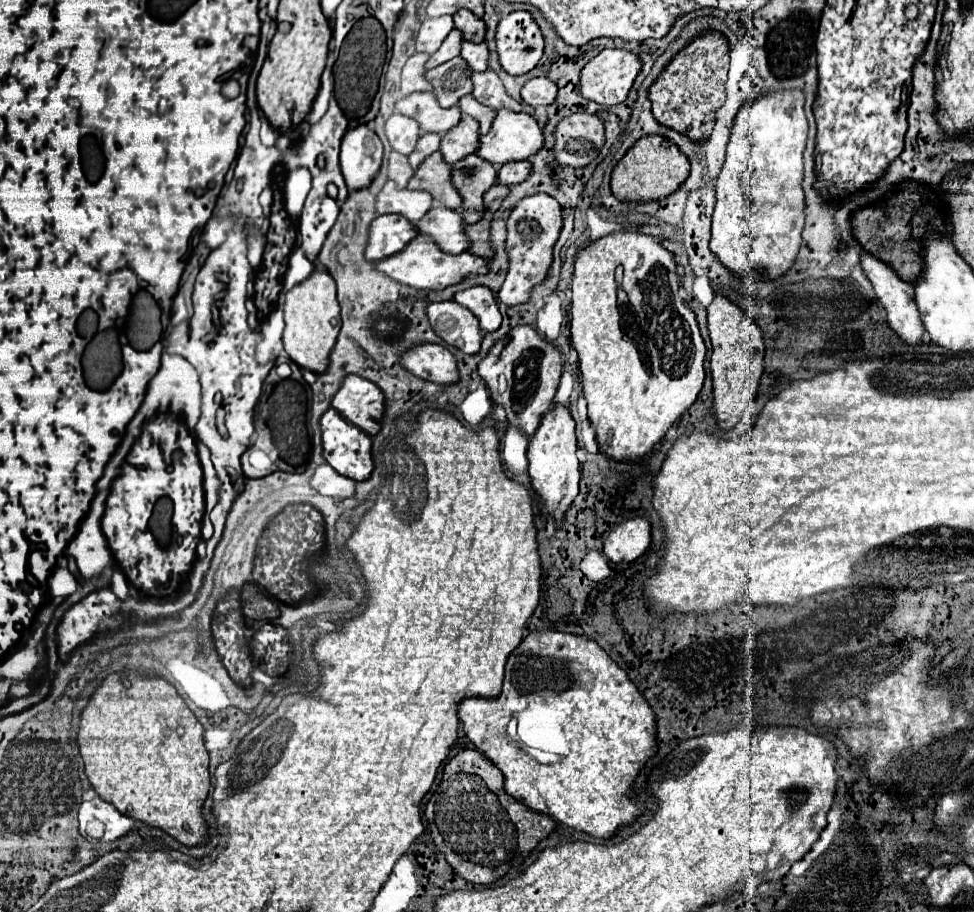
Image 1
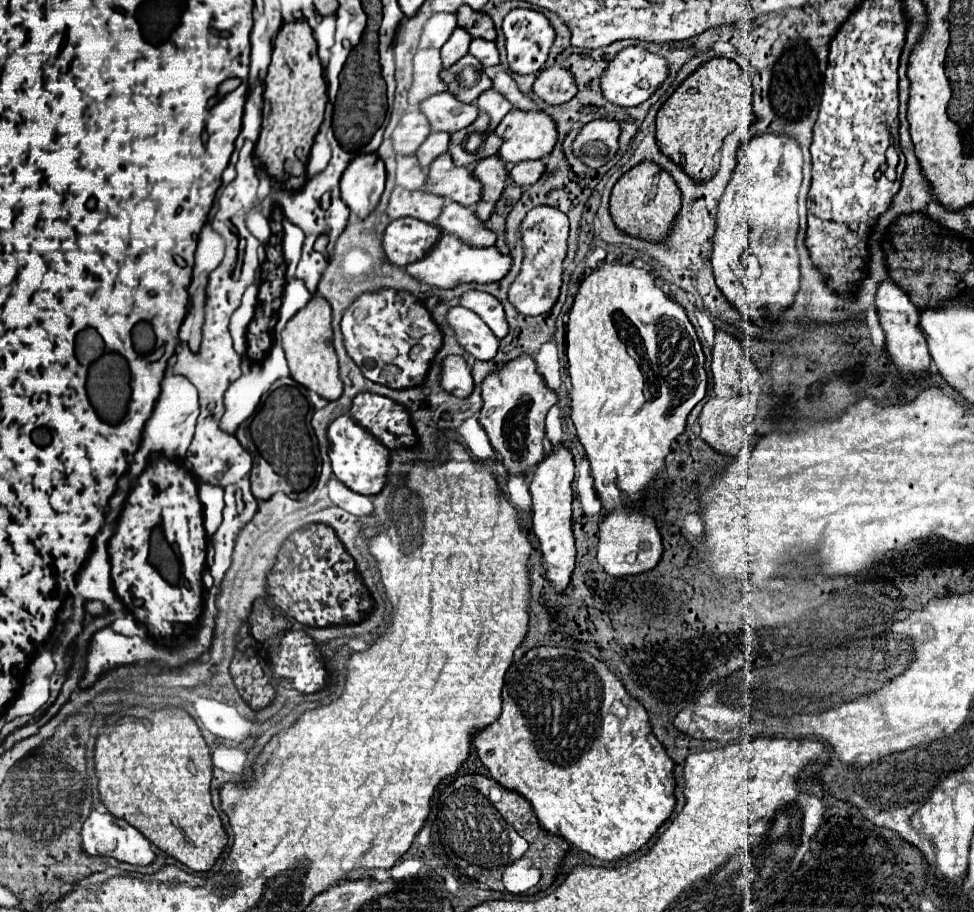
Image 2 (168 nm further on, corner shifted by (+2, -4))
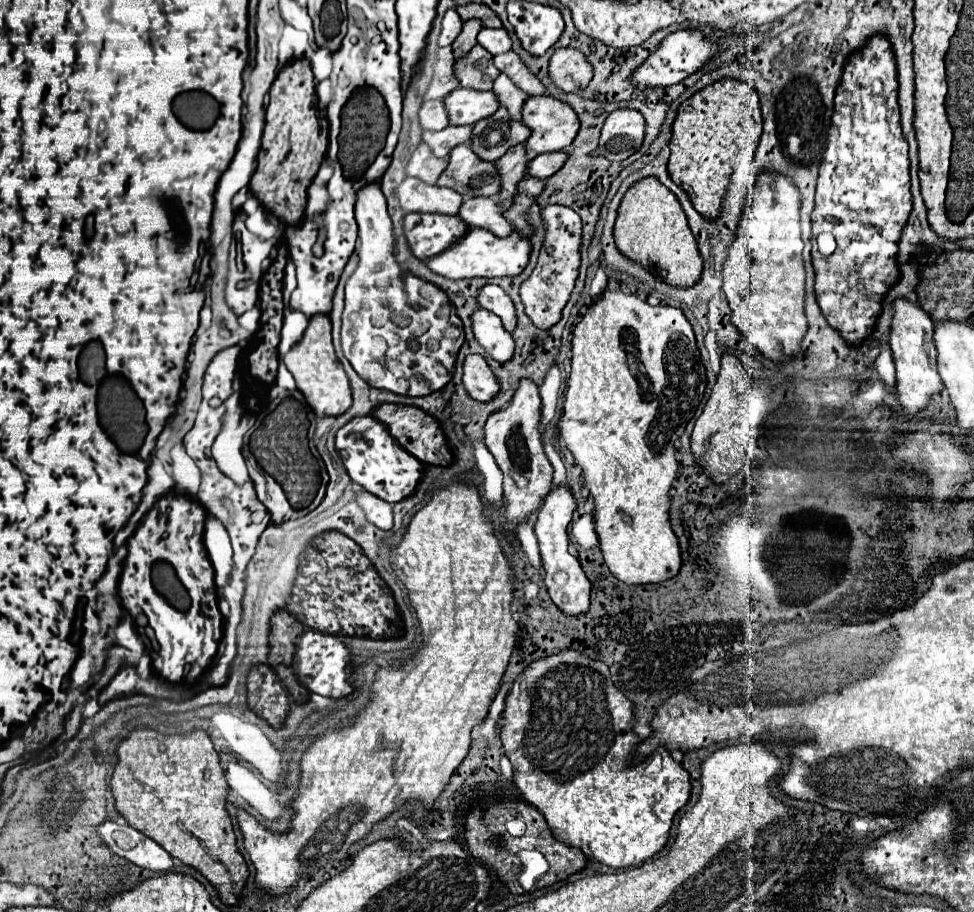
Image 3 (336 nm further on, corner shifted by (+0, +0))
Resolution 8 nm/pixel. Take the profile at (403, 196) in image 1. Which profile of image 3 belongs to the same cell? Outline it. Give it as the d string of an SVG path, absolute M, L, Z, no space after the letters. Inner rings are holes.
M406 177L398 187L398 201L406 213L456 215L464 197L454 189L426 185L420 179Z

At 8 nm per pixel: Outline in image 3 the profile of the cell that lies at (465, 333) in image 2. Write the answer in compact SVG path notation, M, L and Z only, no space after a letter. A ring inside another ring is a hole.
M476 309L470 319L474 339L488 351L488 355L500 363L508 361L514 353L514 339L504 331L502 321L486 309Z

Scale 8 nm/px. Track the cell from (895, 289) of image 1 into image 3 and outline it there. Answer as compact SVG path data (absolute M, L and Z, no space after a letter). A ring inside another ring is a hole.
M908 299L892 301L892 327L890 327L890 349L896 363L896 393L908 417L926 407L930 395L940 393L942 379L936 371L936 347L932 341L934 323L918 303Z

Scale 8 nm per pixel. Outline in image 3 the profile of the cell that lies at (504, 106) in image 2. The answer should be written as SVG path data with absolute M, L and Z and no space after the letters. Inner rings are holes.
M498 75L498 79L494 81L494 95L498 97L500 105L506 107L510 111L512 119L520 119L520 109L524 105L524 101L528 99L526 93L522 93L510 79L506 79L506 75Z

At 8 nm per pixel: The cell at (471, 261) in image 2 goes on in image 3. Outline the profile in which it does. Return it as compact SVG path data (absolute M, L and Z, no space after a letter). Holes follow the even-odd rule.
M468 229L462 239L450 245L446 251L430 257L426 265L448 279L466 279L466 277L516 277L522 273L530 257L530 241L512 233L504 239L494 237L490 231L484 229Z

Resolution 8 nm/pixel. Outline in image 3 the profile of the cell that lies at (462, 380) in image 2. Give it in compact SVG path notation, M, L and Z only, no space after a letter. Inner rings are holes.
M468 355L464 359L462 383L468 395L476 401L490 401L498 393L498 381L490 371L486 359L480 355Z

